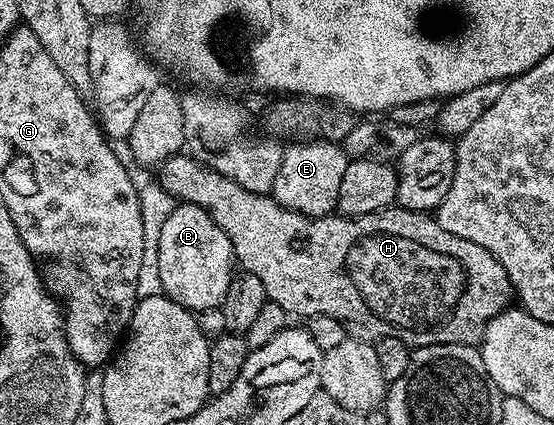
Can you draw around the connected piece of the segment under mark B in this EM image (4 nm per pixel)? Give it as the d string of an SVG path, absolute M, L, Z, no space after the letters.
M178 204L167 215L163 231L159 231L157 256L161 293L194 314L224 306L225 296L235 276L235 258L231 239L198 205Z

